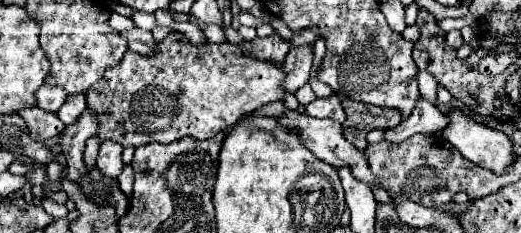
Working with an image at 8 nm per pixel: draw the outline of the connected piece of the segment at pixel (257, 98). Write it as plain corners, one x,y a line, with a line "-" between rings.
172,33
168,39
158,43
160,53
154,57
144,57
140,53
128,51
126,57
116,65
106,69
104,77
98,83
90,85
90,91
86,91
86,103
88,109
98,115
98,139
120,143
122,147
140,147
146,143
172,143
182,137
194,137
198,141
204,141
208,137
214,137
220,131
228,131
232,125
236,125
242,117
248,113
260,109
266,103
278,101
286,95
282,89
282,81
286,77
284,69
274,63
258,61
252,57
246,57
238,45
224,43
208,43
204,47
194,47
184,35
182,41
178,41
180,33

